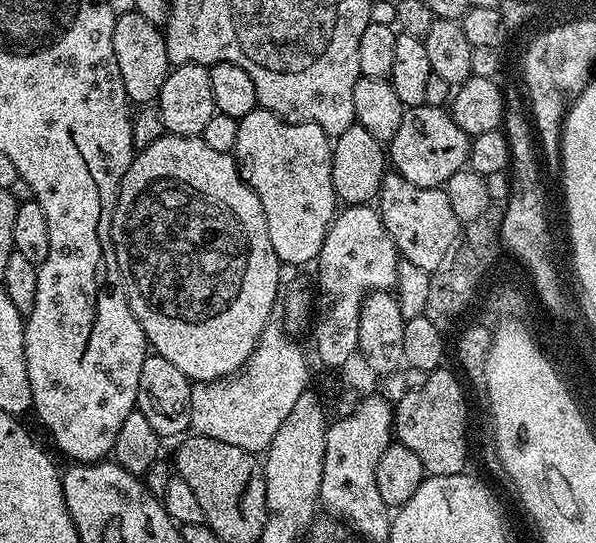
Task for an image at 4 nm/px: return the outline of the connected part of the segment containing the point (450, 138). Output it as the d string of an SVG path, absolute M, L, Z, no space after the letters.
M424 103L404 108L397 135L389 142L389 165L417 187L437 189L446 186L453 171L467 165L471 138L451 118L446 108Z

